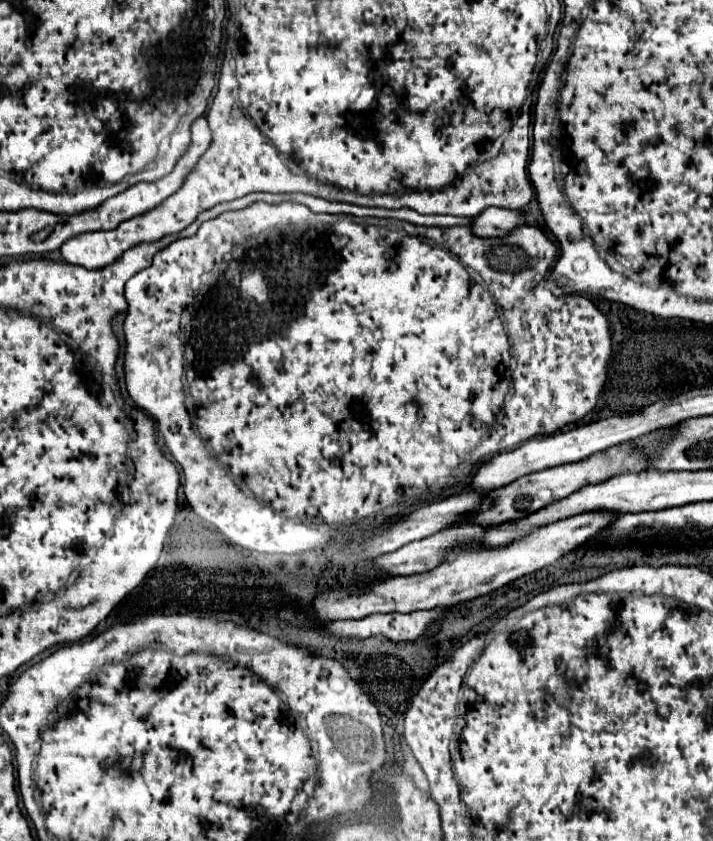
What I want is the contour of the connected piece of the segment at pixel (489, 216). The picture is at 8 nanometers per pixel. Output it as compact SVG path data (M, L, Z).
M492 207L486 209L478 219L472 219L470 227L478 233L478 237L504 237L520 225L524 225L524 211Z

